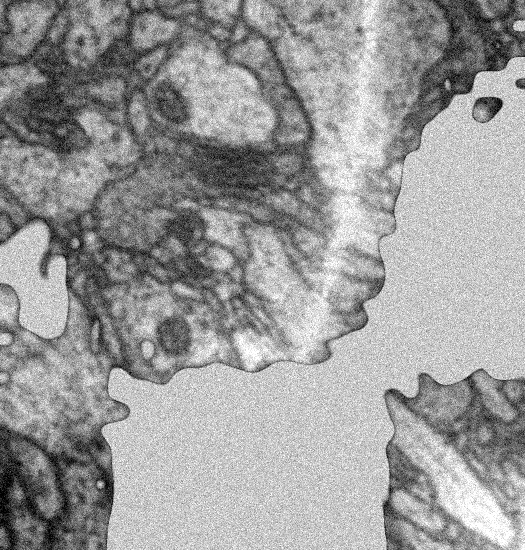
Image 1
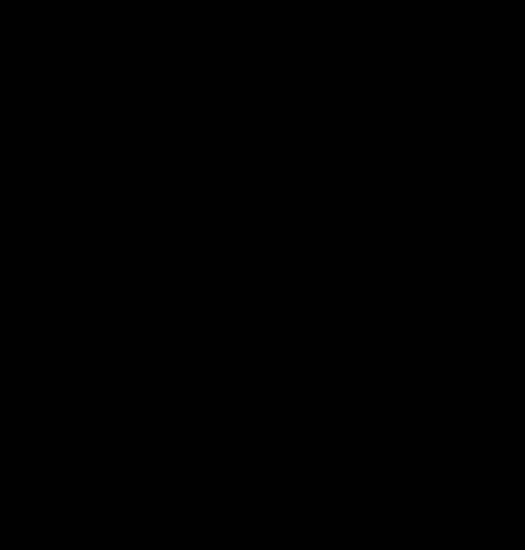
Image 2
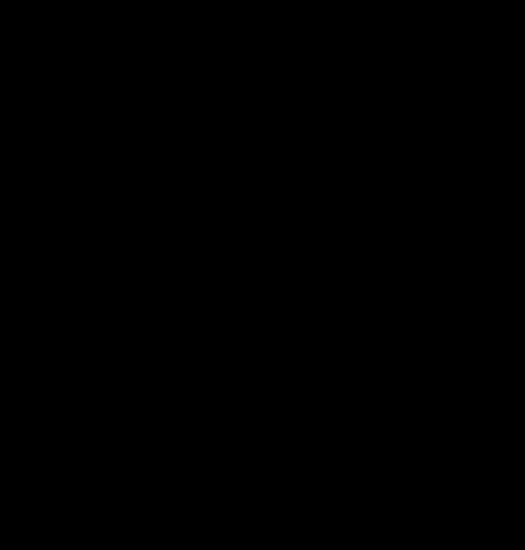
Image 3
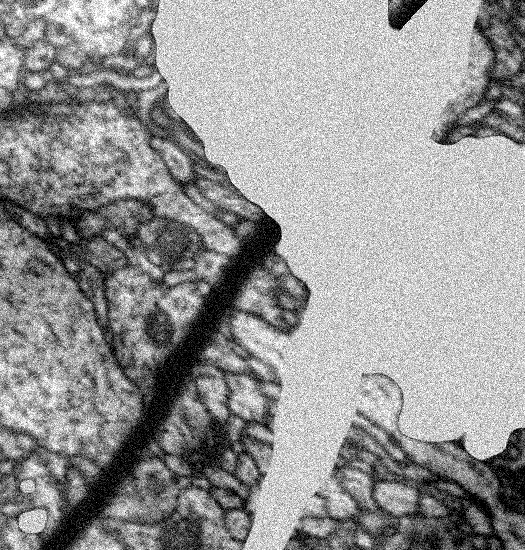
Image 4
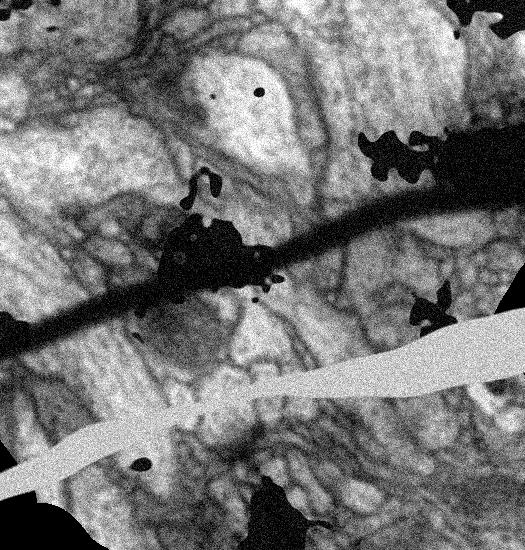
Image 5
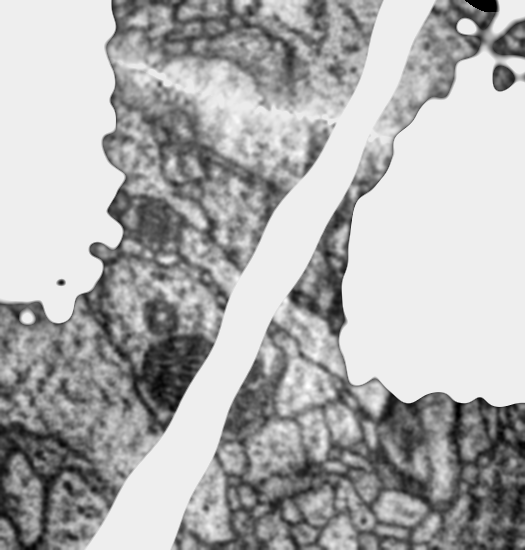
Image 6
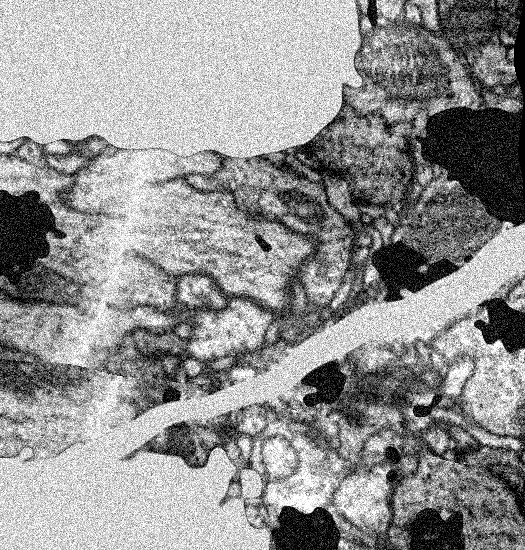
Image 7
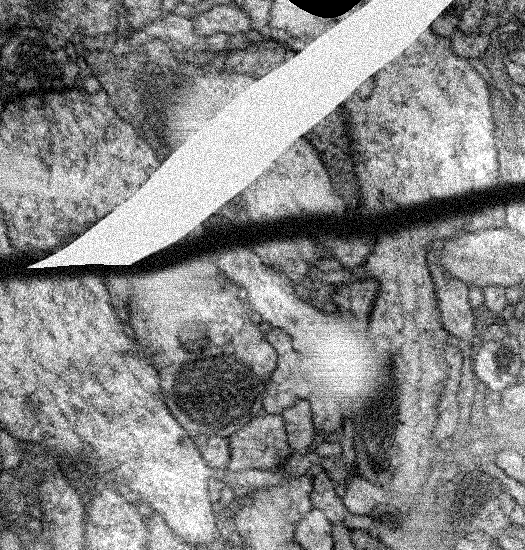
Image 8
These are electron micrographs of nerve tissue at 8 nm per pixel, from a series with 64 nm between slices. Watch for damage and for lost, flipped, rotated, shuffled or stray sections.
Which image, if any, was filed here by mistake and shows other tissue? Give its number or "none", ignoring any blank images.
7

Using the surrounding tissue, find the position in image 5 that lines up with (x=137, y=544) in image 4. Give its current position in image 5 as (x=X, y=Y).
(x=170, y=544)

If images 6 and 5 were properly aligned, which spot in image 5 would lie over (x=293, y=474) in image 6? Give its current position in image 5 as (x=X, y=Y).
(x=246, y=433)

